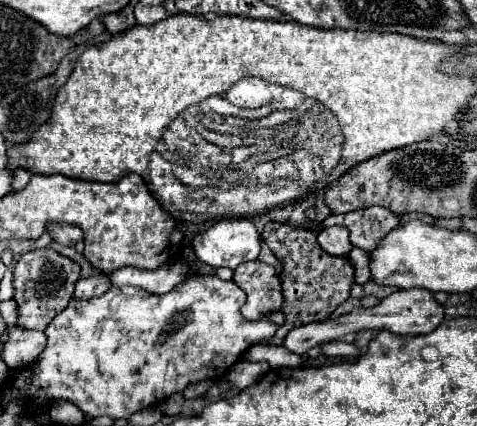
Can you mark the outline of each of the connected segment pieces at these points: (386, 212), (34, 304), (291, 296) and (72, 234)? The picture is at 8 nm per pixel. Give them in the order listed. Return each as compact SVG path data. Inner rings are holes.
M366 207L348 215L330 215L322 225L346 225L354 247L374 251L382 243L382 237L398 225L398 215L386 207Z
M36 249L20 257L14 267L14 299L18 301L18 325L22 329L44 331L46 325L62 311L72 299L74 285L80 279L80 265L72 259L58 255L54 249Z
M270 221L262 231L262 239L284 265L280 273L284 291L284 303L280 311L284 313L286 321L276 331L276 335L268 339L268 343L280 345L290 329L314 321L326 321L332 315L332 311L350 297L350 287L354 283L354 267L348 257L334 257L322 251L318 245L318 233L312 229Z
M52 225L48 231L60 245L66 247L76 247L76 243L82 241L82 231L74 225Z

